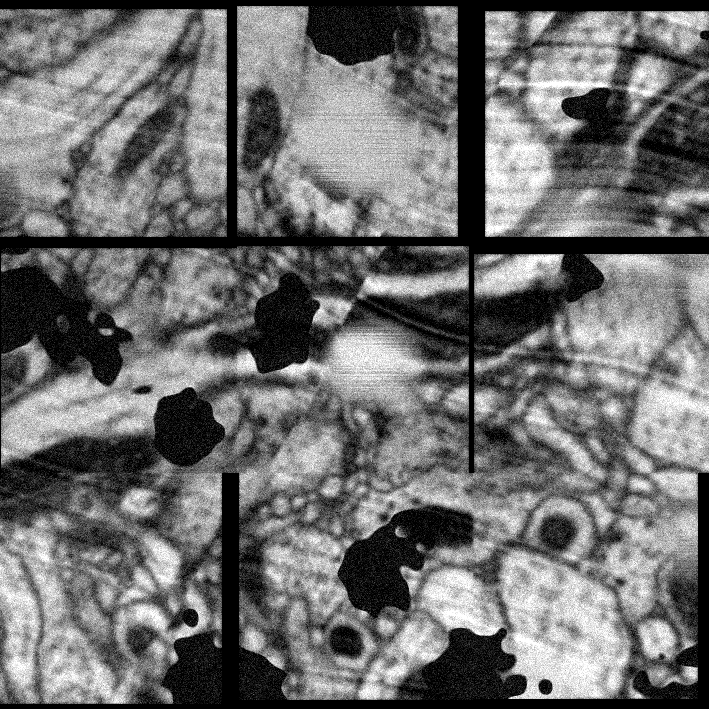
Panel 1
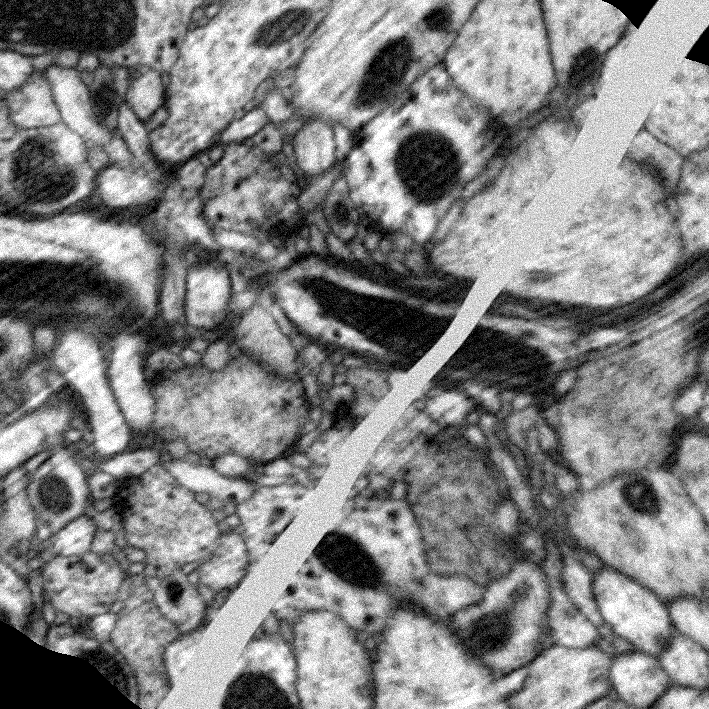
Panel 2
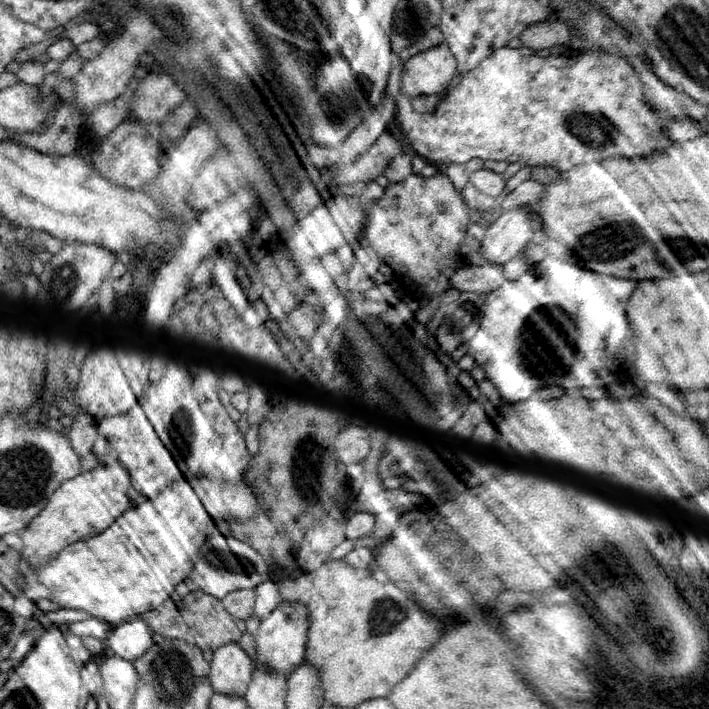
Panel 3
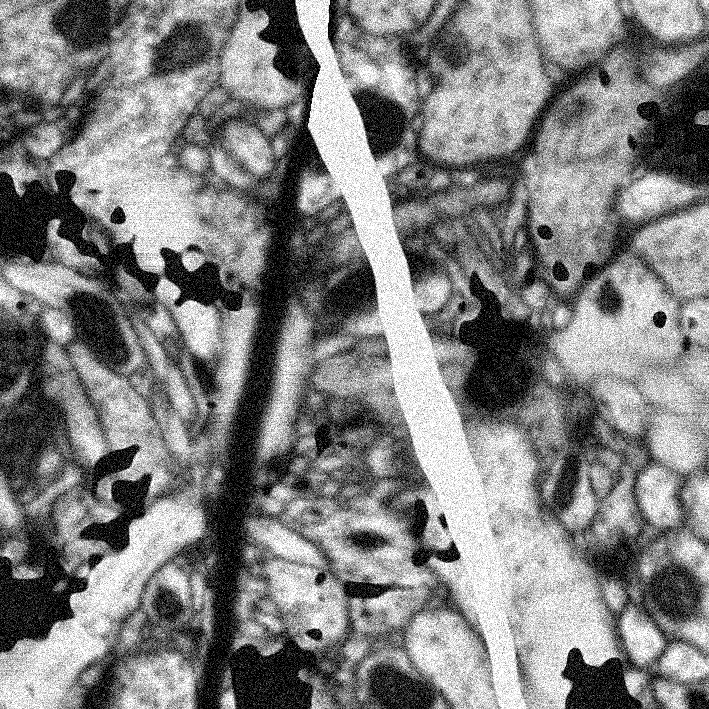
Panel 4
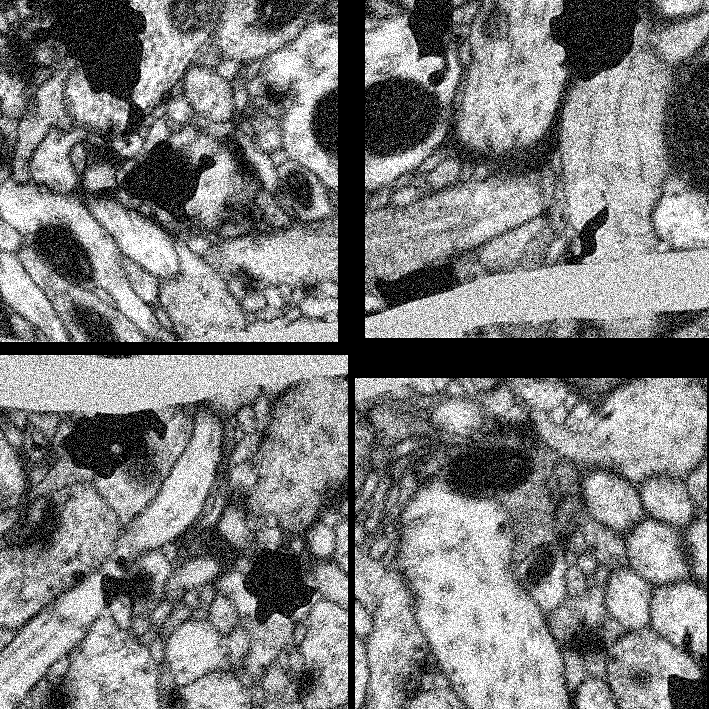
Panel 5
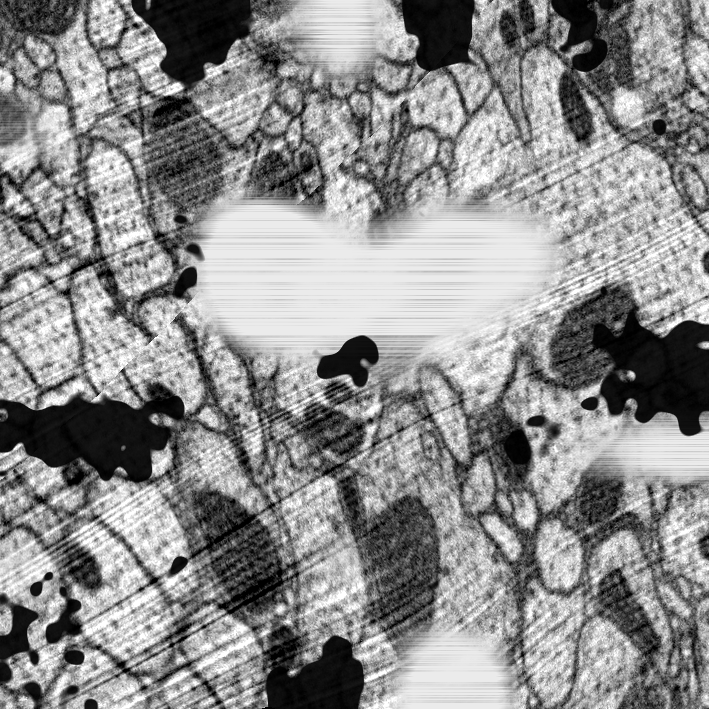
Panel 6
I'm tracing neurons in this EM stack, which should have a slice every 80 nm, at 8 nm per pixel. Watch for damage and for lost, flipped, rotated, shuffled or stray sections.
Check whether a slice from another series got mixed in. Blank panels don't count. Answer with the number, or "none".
6

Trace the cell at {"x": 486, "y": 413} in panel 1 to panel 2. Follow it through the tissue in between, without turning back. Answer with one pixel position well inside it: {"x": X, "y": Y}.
{"x": 448, "y": 408}

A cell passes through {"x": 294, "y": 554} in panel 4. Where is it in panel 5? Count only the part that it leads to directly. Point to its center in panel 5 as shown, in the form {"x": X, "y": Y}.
{"x": 331, "y": 582}

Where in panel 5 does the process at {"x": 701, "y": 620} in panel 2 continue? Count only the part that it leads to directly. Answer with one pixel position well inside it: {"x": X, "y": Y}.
{"x": 668, "y": 501}

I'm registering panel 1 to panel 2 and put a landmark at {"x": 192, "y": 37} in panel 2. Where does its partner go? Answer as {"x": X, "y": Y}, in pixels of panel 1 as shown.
{"x": 77, "y": 172}

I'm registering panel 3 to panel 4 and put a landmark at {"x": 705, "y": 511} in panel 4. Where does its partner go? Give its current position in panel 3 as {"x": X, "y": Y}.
{"x": 228, "y": 706}

